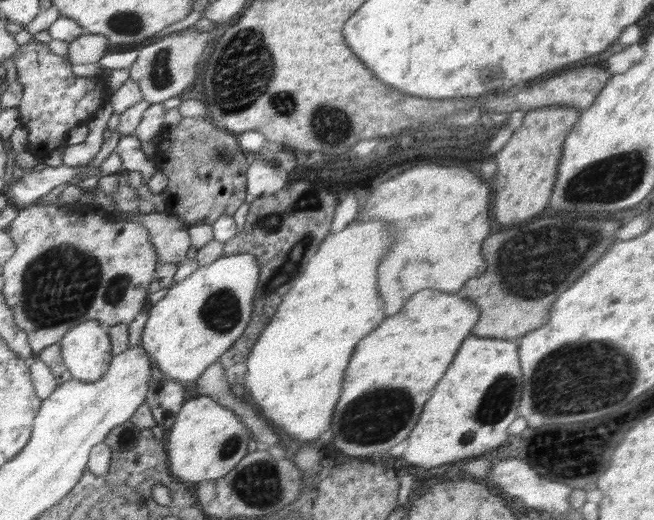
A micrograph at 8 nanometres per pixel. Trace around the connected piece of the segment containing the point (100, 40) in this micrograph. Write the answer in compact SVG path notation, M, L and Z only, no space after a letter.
M88 32L70 43L68 55L73 65L92 64L106 56L110 45L111 41L105 34Z

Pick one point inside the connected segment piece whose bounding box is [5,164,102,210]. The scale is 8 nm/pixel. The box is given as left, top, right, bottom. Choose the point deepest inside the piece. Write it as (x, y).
(35, 185)

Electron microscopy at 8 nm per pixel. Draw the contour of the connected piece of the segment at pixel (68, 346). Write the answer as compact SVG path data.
M98 320L72 329L62 341L63 357L78 379L98 382L112 368L115 358L110 329Z

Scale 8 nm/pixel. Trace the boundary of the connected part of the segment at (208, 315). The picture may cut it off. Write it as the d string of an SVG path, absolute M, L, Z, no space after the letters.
M252 254L222 256L208 266L201 266L195 273L178 282L169 293L154 306L149 306L150 318L142 346L148 351L153 362L172 379L190 384L211 368L240 338L244 328L251 322L254 308L254 294L258 286L260 266Z

